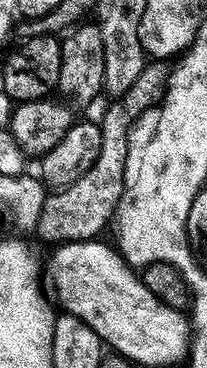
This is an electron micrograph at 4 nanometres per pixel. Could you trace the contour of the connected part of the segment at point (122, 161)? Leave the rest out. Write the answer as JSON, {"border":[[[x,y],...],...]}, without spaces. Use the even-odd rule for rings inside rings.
{"border":[[[164,61],[145,62],[142,73],[134,80],[130,89],[122,92],[104,111],[102,118],[102,149],[86,174],[78,176],[66,187],[45,194],[41,213],[35,227],[35,234],[40,234],[51,245],[61,243],[83,243],[97,238],[104,226],[113,222],[116,206],[122,197],[124,188],[124,170],[130,158],[128,152],[128,126],[135,121],[136,115],[147,107],[155,108],[164,98],[164,89],[168,86],[170,67]]]}

